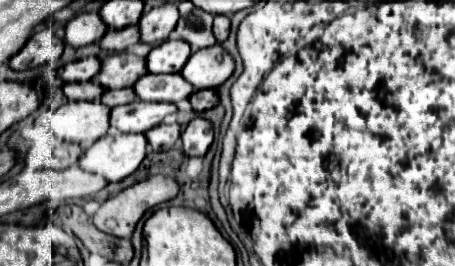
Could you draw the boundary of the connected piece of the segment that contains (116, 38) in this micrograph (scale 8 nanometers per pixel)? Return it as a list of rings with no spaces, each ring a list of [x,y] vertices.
[[[128,26],[122,30],[108,30],[106,36],[102,36],[100,42],[96,42],[96,44],[106,52],[122,52],[130,44],[138,42],[138,38],[140,38],[138,26]]]

